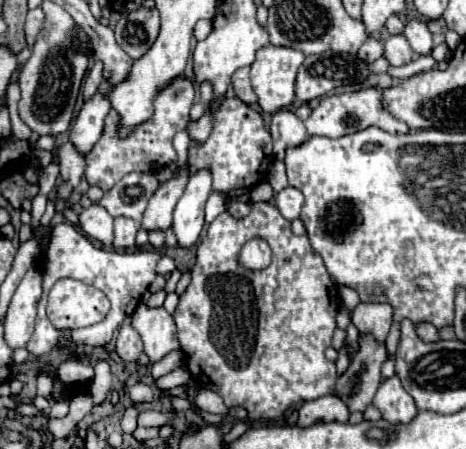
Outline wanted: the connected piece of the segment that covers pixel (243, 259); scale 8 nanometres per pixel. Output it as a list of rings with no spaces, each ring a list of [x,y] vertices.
[[[249,240],[241,254],[239,254],[239,262],[245,266],[245,268],[251,268],[251,270],[261,270],[265,268],[269,262],[271,262],[271,248],[267,246],[265,240]]]

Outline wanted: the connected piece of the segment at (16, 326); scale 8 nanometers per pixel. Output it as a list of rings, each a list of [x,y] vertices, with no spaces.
[[[31,266],[11,298],[5,316],[5,340],[11,348],[23,348],[31,338],[37,314],[37,302],[41,296],[41,282],[43,276],[39,268]]]

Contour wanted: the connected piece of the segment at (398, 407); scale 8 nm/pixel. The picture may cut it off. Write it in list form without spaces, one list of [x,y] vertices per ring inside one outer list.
[[[393,374],[391,378],[381,382],[381,386],[379,386],[379,390],[377,390],[375,398],[373,398],[373,404],[381,410],[383,418],[387,422],[391,422],[391,424],[409,422],[417,414],[415,400],[403,388],[397,374]]]

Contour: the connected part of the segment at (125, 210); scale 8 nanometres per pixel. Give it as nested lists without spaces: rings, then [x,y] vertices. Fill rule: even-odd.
[[[131,172],[123,176],[105,196],[99,200],[99,204],[111,214],[111,216],[127,216],[135,222],[141,222],[145,206],[149,196],[157,190],[159,180],[155,174],[137,174]]]

